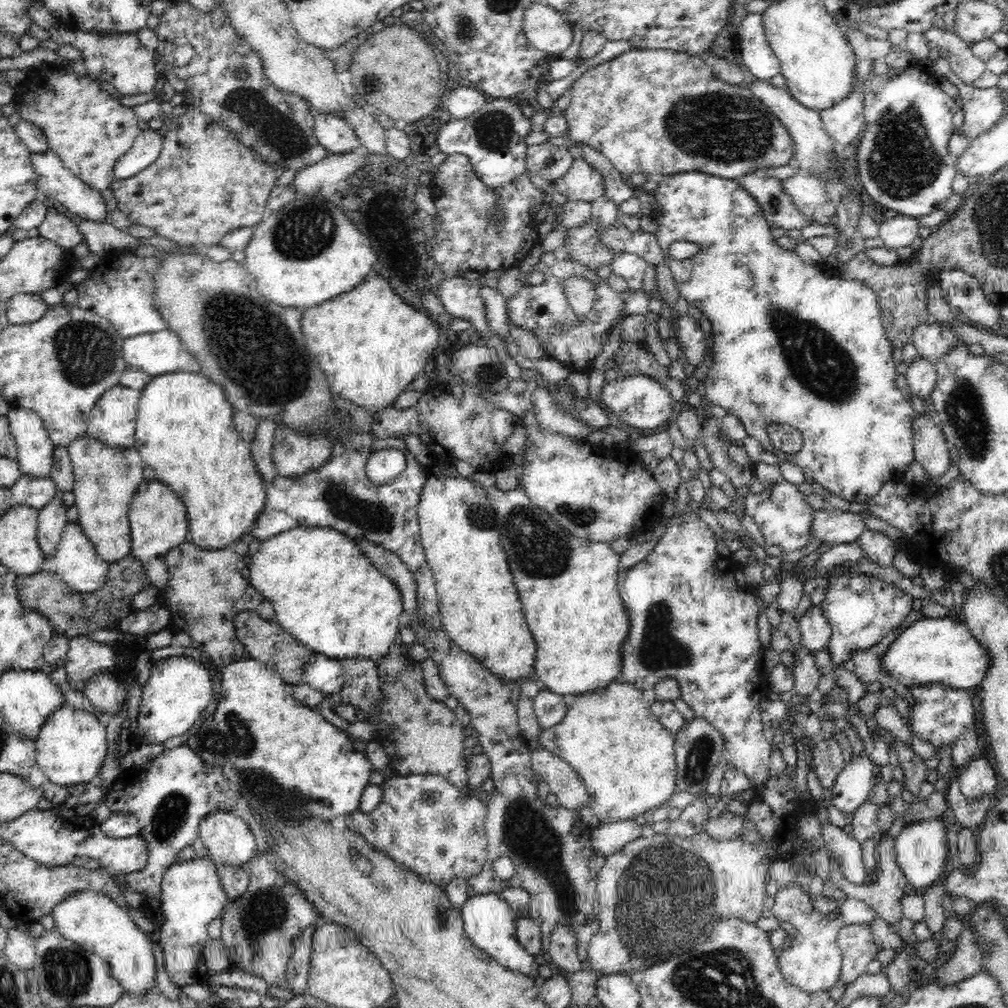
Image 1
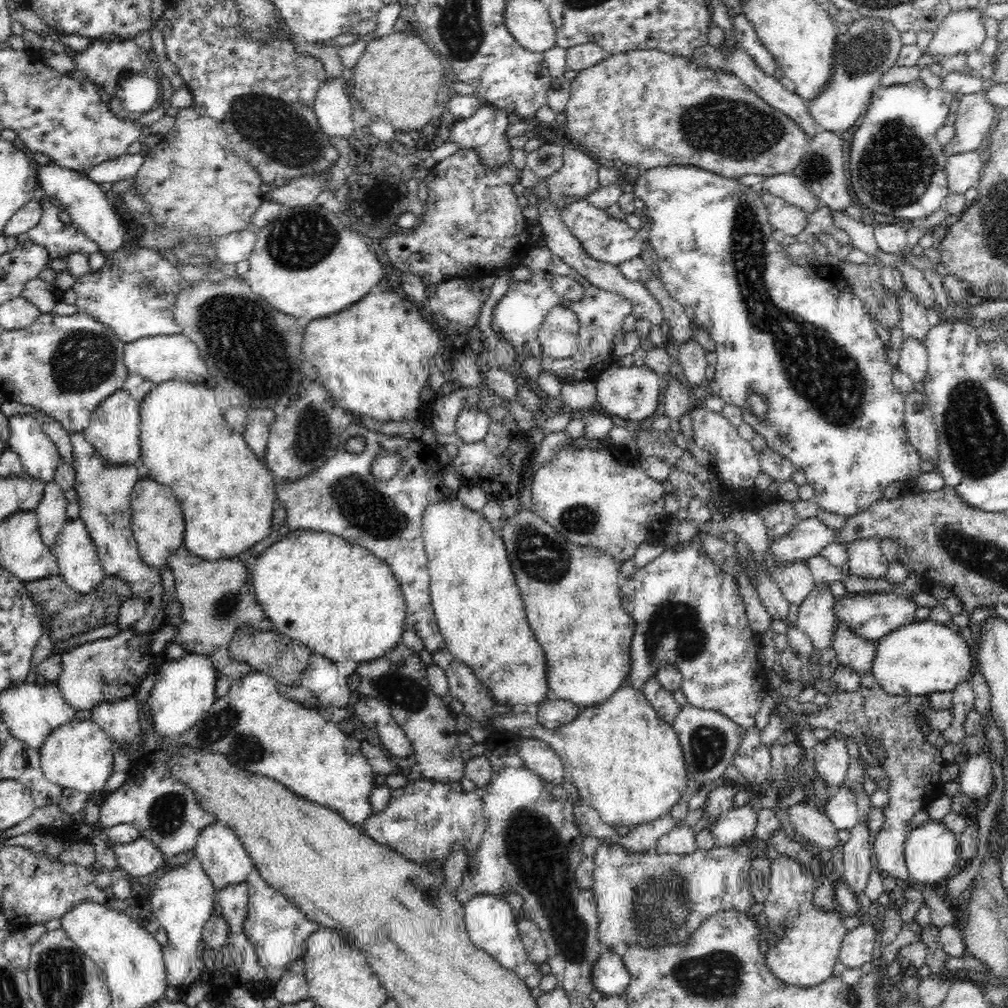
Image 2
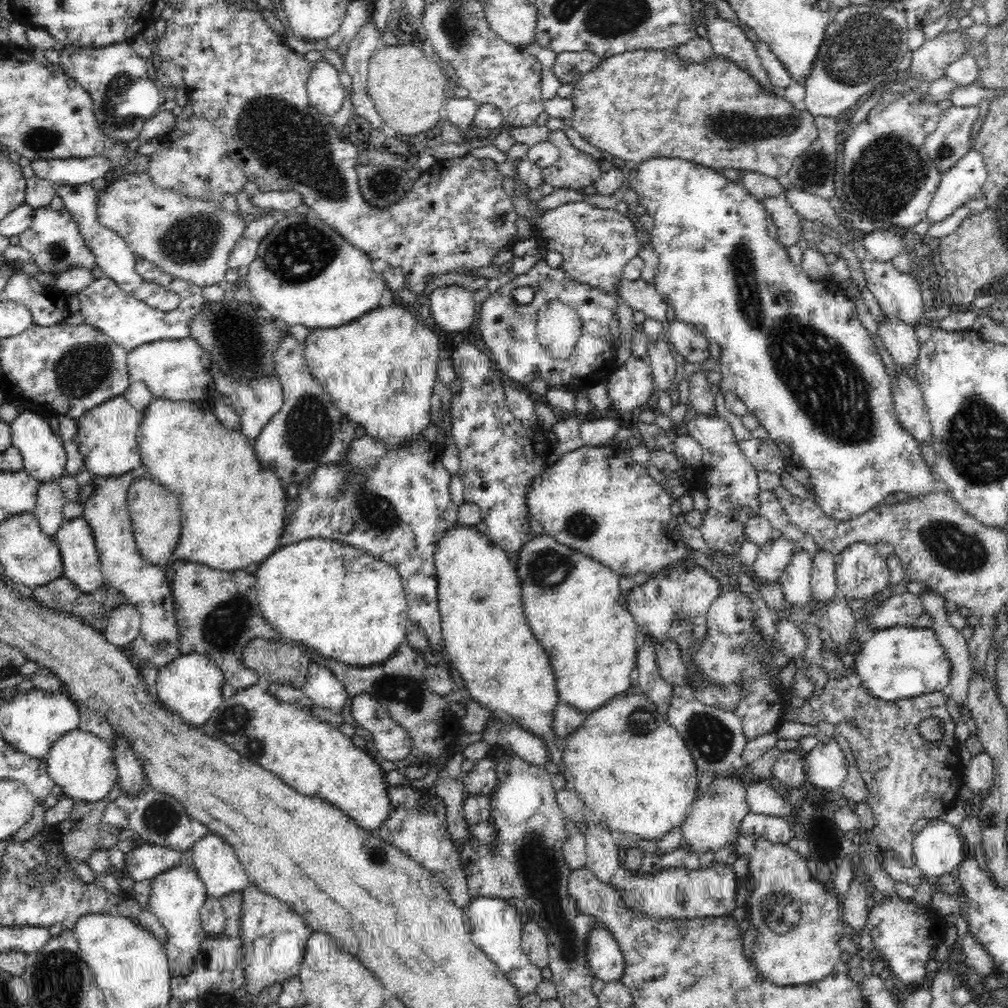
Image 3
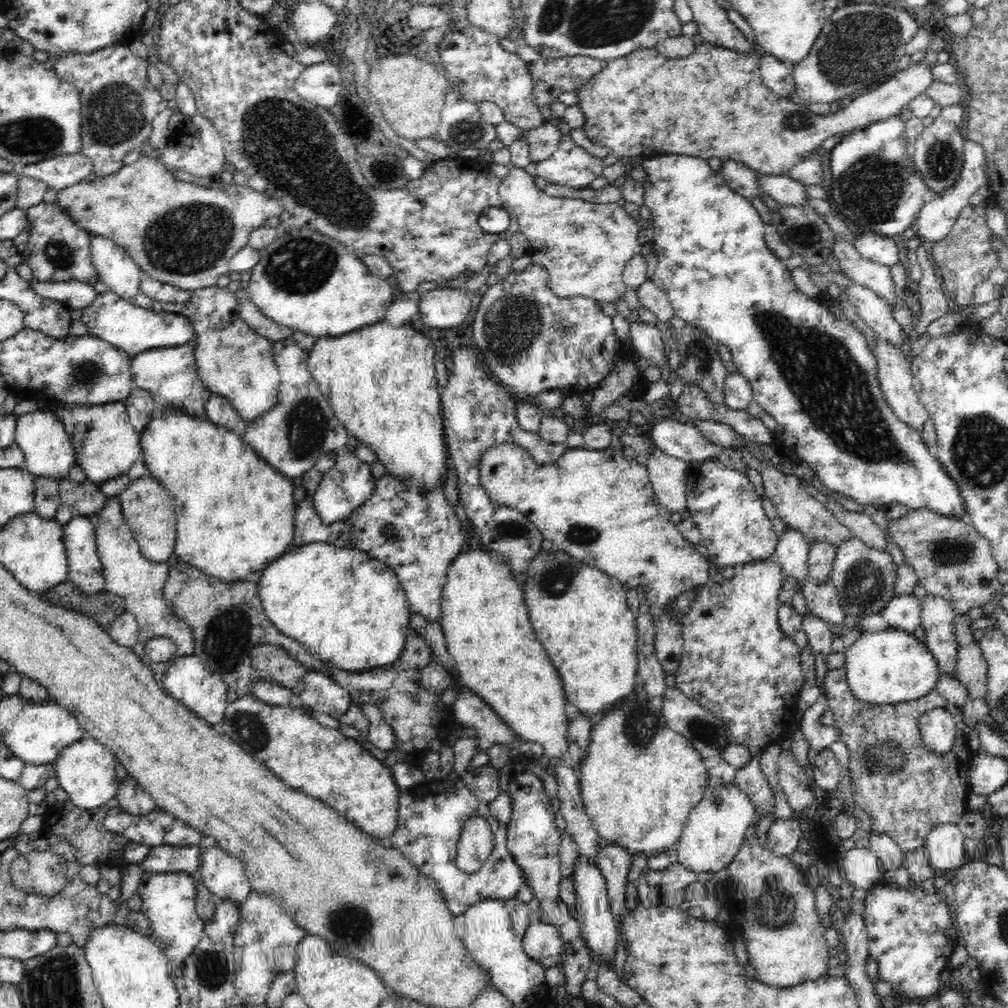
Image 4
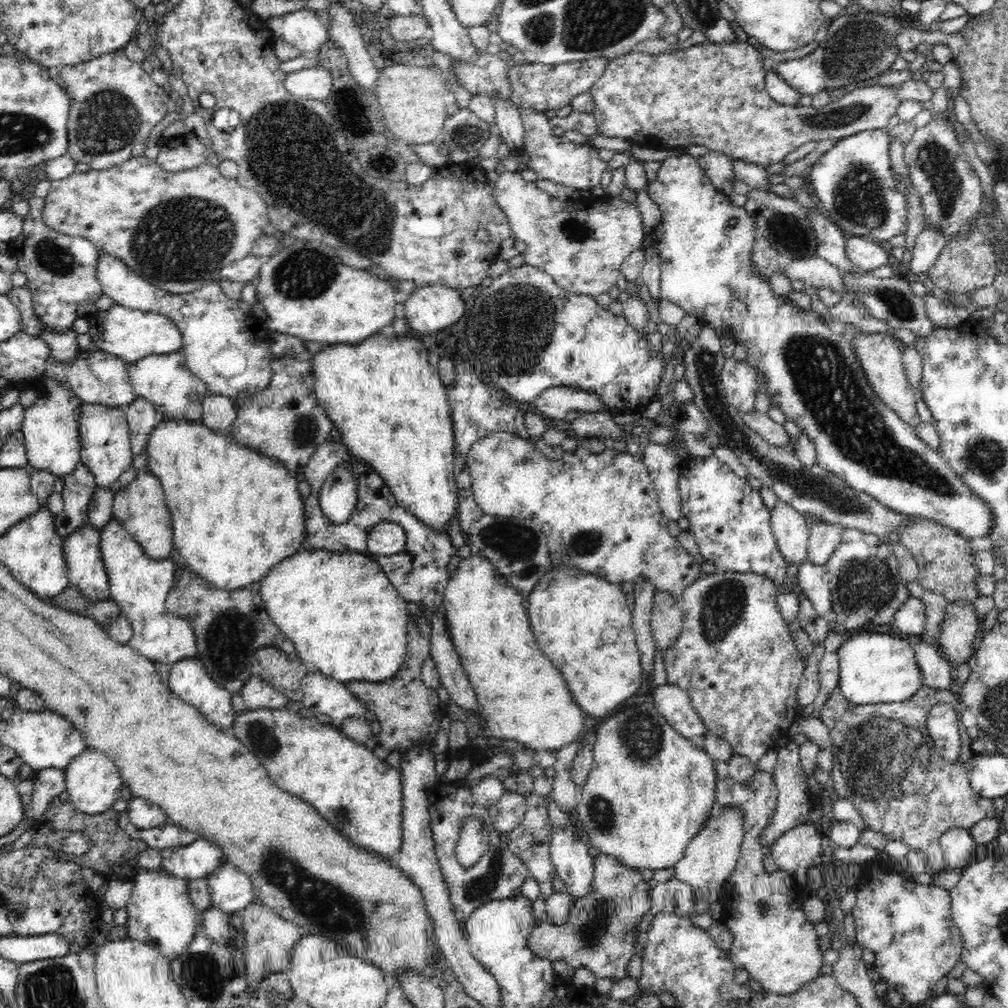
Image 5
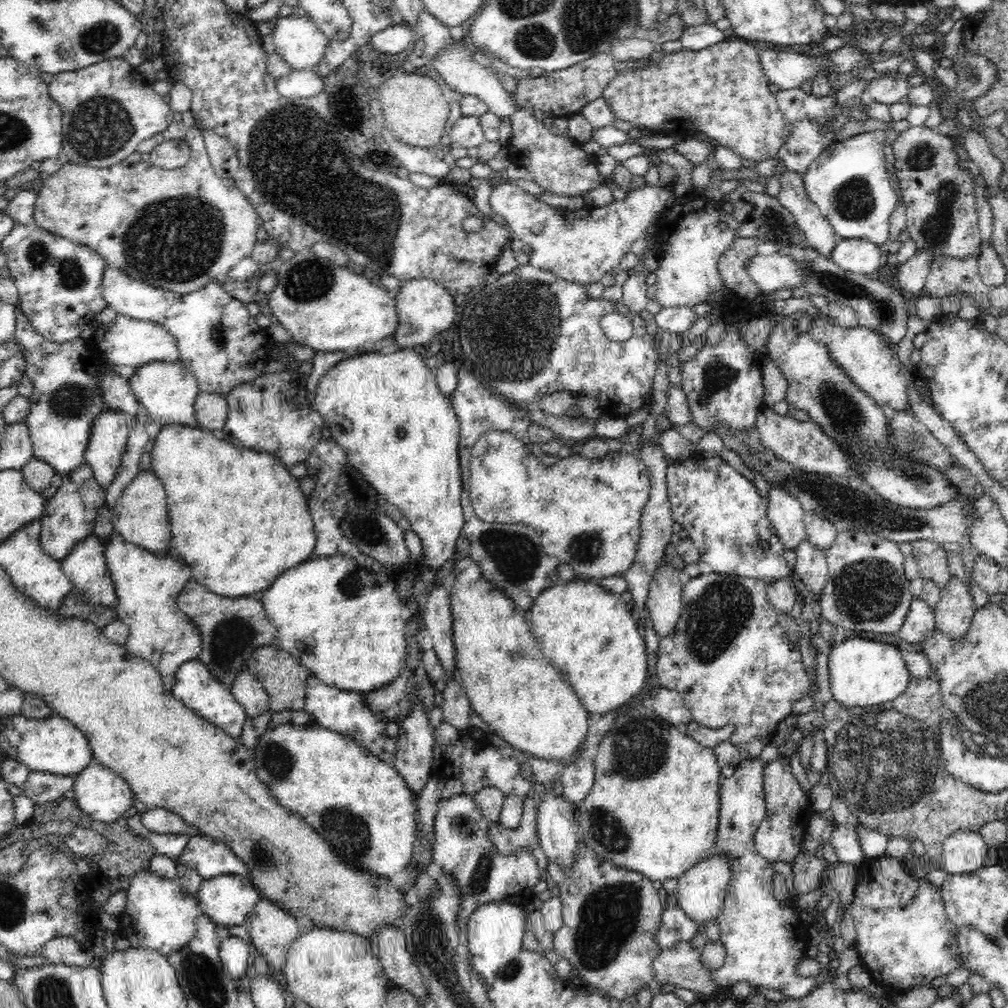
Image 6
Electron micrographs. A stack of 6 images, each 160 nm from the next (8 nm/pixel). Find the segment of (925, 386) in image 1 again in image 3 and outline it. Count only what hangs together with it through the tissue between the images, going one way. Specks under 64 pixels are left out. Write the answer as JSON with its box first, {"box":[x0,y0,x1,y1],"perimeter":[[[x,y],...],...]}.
{"box":[878,318,921,373],"perimeter":[[[888,318],[884,323],[879,323],[879,326],[878,335],[897,367],[912,373],[921,348],[920,338],[917,338],[918,328]]]}

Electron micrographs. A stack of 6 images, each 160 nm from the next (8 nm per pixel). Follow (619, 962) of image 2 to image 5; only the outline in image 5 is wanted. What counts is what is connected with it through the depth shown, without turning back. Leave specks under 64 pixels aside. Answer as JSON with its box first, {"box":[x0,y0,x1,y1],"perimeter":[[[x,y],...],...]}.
{"box":[550,825,594,899],"perimeter":[[[569,825],[566,829],[554,829],[550,855],[557,875],[564,881],[564,890],[572,899],[592,894],[594,860],[588,854],[588,844],[583,844]]]}

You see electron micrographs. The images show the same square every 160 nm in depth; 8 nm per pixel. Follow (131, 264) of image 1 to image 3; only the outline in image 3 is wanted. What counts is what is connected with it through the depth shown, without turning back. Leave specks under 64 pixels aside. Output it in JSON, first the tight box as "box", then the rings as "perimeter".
{"box":[77,256,206,351],"perimeter":[[[135,256],[135,271],[148,280],[154,278],[154,280],[160,280],[162,286],[170,286],[170,291],[179,296],[179,306],[171,312],[151,308],[146,302],[130,297],[129,294],[120,290],[114,280],[103,275],[77,292],[81,303],[79,311],[82,313],[85,323],[98,328],[126,351],[134,350],[134,348],[150,344],[150,342],[183,340],[190,337],[190,322],[196,314],[202,312],[203,306],[206,304],[206,299],[202,296],[202,288],[192,282],[182,281],[182,279],[158,269],[158,265],[155,265],[154,262],[138,256]]]}

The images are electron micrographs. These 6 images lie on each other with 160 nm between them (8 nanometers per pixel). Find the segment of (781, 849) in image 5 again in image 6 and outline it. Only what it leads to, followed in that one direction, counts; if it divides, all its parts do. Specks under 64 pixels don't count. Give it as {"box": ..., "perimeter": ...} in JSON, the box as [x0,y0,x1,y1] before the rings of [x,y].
{"box":[792,852,828,894],"perimeter":[[[801,852],[792,864],[792,880],[797,894],[806,894],[821,886],[822,873],[828,868],[823,858],[818,854],[805,854]]]}

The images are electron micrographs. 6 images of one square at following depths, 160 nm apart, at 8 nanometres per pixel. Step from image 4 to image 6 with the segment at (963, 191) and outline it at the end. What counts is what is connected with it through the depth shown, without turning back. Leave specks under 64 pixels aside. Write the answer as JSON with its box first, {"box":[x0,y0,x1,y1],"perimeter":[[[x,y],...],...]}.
{"box":[897,249,934,297],"perimeter":[[[918,249],[906,262],[899,264],[897,281],[902,294],[908,297],[920,295],[934,259],[930,249]]]}

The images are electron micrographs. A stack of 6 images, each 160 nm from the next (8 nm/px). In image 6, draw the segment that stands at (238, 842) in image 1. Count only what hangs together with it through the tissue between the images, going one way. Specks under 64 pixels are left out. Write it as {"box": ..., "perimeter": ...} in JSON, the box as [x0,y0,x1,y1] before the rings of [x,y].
{"box":[196,875,260,928],"perimeter":[[[242,875],[204,879],[196,896],[201,912],[225,928],[243,926],[248,913],[260,900],[256,887]]]}

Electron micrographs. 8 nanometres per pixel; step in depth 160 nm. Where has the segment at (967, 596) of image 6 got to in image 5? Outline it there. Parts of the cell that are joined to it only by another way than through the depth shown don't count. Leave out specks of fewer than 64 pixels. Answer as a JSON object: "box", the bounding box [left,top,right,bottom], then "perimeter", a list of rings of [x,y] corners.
{"box":[939,600,978,667],"perimeter":[[[958,600],[958,602],[950,602],[946,606],[946,616],[942,620],[942,632],[940,632],[939,643],[942,645],[943,652],[949,657],[949,662],[955,664],[956,667],[962,666],[964,662],[970,662],[972,666],[972,660],[974,658],[974,638],[976,638],[976,632],[978,632],[978,617],[975,613],[973,602],[966,602],[965,600]]]}

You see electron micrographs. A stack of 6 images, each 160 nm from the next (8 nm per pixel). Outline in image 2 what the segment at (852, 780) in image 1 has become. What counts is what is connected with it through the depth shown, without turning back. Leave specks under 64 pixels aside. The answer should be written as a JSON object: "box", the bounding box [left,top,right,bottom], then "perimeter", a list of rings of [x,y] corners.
{"box":[826,786,858,830],"perimeter":[[[840,786],[831,792],[827,807],[826,816],[838,830],[852,830],[858,822],[858,804],[856,794],[846,786]]]}

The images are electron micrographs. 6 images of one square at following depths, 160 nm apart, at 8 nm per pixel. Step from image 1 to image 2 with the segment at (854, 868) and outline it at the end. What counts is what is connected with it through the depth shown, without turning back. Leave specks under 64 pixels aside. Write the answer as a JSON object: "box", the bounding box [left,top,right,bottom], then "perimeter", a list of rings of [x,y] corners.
{"box":[786,804,842,850],"perimeter":[[[794,804],[786,808],[790,815],[790,823],[794,825],[796,833],[805,838],[817,848],[824,850],[836,849],[842,846],[839,831],[834,827],[825,813],[819,812],[814,804]]]}

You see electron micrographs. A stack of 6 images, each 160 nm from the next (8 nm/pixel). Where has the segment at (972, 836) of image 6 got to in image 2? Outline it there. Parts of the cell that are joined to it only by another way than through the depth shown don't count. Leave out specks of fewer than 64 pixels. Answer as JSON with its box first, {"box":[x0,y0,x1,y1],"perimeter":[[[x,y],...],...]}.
{"box":[904,818,962,886],"perimeter":[[[928,818],[918,828],[914,828],[904,844],[904,857],[909,879],[915,884],[936,886],[947,879],[955,866],[962,864],[958,850],[958,836],[954,835],[941,821]]]}

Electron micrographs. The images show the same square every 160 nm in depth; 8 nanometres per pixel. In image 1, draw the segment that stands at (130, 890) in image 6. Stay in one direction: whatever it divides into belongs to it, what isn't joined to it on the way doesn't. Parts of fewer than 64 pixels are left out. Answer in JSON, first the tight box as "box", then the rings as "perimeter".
{"box":[159,858,228,987],"perimeter":[[[197,858],[188,862],[172,864],[162,876],[159,912],[164,924],[160,930],[160,940],[164,949],[164,963],[172,982],[181,987],[200,984],[206,975],[200,970],[200,960],[205,942],[209,939],[209,924],[223,913],[228,897],[210,859]]]}

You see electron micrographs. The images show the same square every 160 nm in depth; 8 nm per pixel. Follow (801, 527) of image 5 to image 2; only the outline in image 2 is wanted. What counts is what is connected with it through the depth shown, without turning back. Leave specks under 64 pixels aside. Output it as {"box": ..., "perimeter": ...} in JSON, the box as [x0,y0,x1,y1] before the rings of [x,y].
{"box":[778,561,816,605],"perimeter":[[[804,561],[788,563],[781,575],[782,580],[778,586],[786,600],[792,604],[799,605],[816,586],[812,573]]]}

